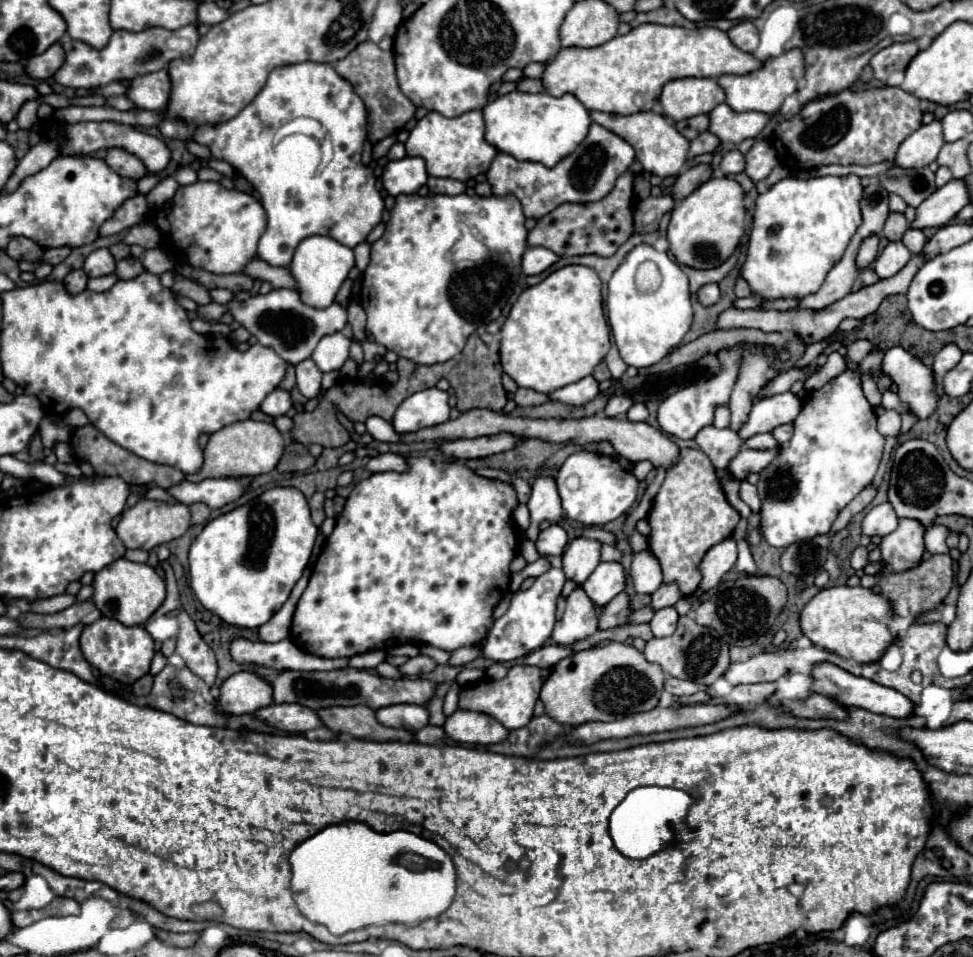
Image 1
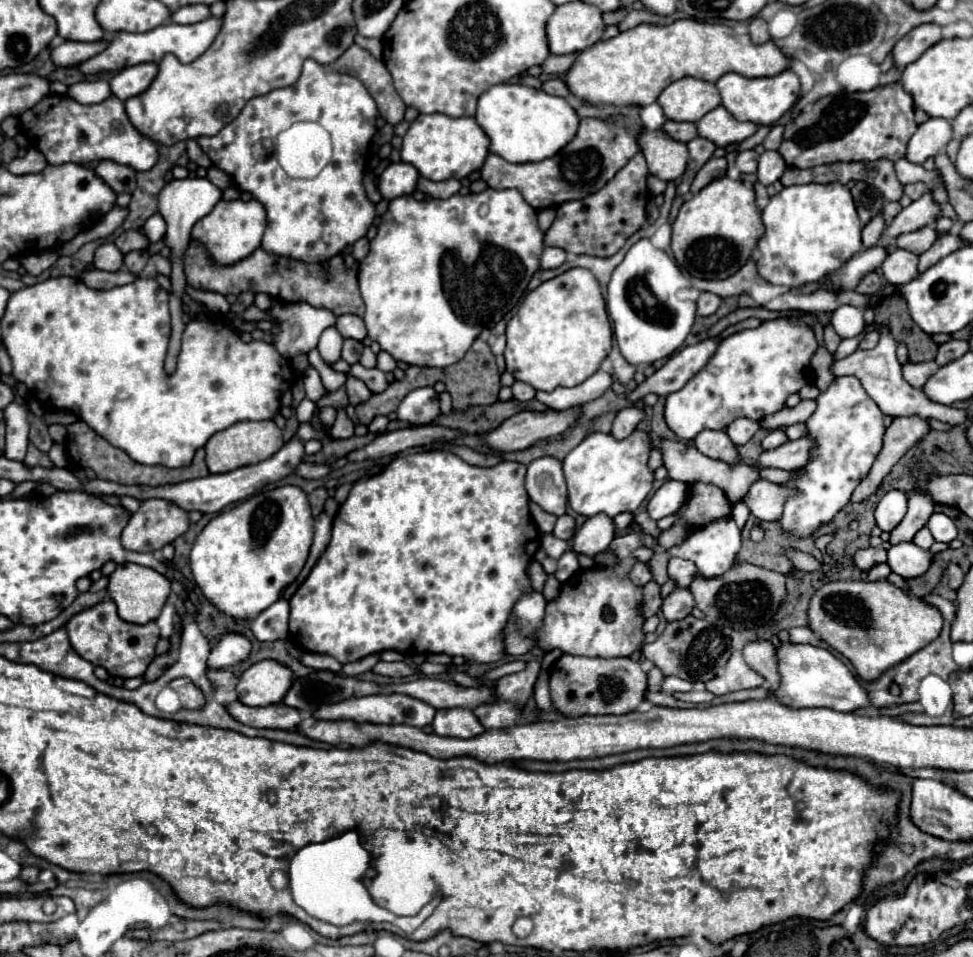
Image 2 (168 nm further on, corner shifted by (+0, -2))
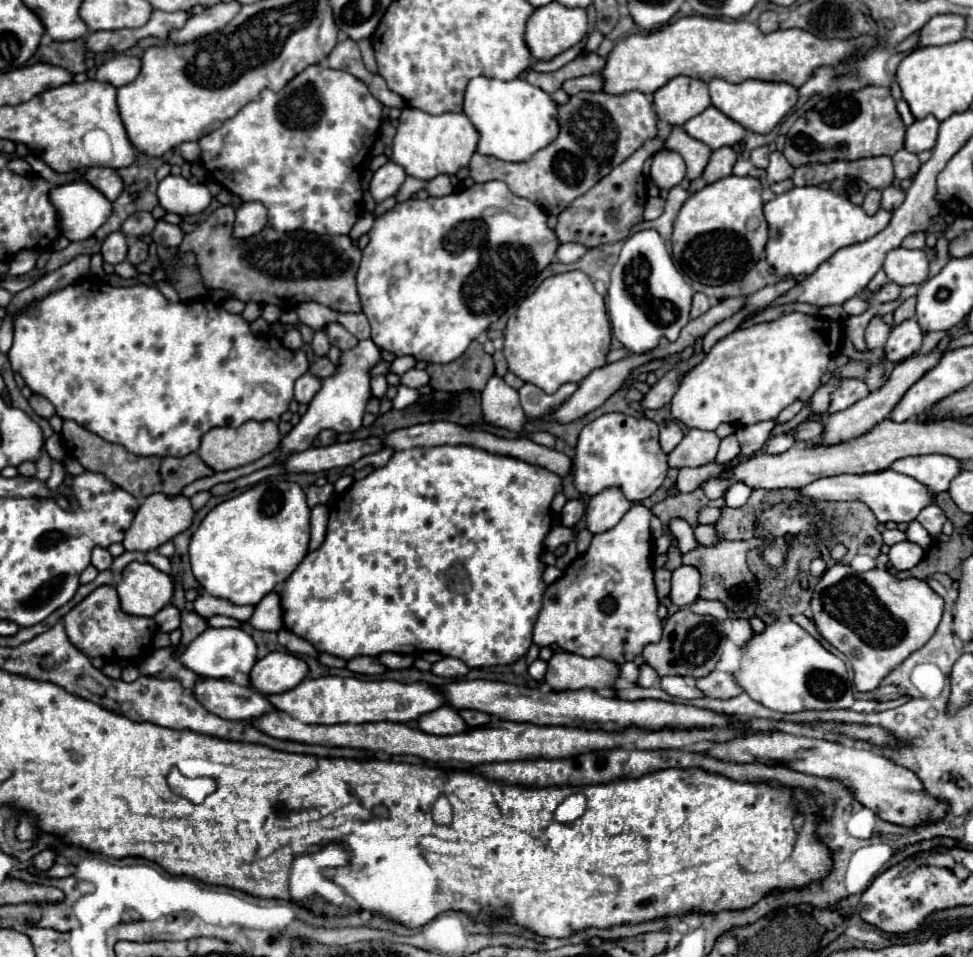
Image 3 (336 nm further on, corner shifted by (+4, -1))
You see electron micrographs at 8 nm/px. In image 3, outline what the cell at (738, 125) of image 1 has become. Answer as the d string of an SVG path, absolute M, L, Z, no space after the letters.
M714 106L690 118L682 128L688 136L708 144L712 150L718 150L722 146L734 146L746 134L746 130L738 122L734 122Z

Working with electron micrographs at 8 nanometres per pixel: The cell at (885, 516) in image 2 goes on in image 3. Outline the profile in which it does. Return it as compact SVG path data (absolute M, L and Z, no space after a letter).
M892 468L880 470L880 472L866 472L866 474L840 474L840 476L832 476L832 478L820 478L818 482L812 482L810 486L800 490L806 498L822 501L853 501L860 500L864 502L874 516L878 518L878 522L910 522L918 516L918 512L922 508L926 508L928 504L934 504L934 496L932 492L918 482L912 476L894 472Z

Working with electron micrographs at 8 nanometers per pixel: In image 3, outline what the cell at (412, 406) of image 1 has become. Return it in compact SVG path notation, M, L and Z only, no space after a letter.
M400 384L400 386L398 386L398 396L394 398L394 408L396 408L396 410L402 410L402 408L414 404L416 400L418 400L418 390Z

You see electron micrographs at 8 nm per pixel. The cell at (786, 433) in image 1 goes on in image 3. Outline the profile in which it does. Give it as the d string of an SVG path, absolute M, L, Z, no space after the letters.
M806 420L806 422L802 422L802 424L798 426L796 438L798 438L798 440L814 440L814 438L820 438L822 432L824 432L824 426L822 426L820 422L810 422L810 420Z

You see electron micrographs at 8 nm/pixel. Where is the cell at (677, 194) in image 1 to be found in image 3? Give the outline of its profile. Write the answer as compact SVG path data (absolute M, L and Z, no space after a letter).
M730 146L718 148L712 152L712 158L710 158L702 178L706 180L706 184L712 184L724 176L730 176L734 162L736 162L736 150L734 148L730 148Z

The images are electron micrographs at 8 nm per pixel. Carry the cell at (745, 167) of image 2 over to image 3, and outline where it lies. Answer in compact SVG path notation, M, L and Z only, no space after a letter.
M768 146L756 148L756 150L752 150L752 154L750 154L750 160L752 160L758 168L766 168L766 166L768 166L768 158L770 158L770 148L768 148Z

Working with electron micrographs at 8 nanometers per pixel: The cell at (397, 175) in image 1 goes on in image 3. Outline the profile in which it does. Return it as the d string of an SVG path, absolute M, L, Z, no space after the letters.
M386 162L380 170L374 172L374 178L370 182L370 194L374 198L376 204L380 204L382 200L394 196L398 192L398 188L402 186L406 178L406 172L402 170L402 166L394 164L394 162Z

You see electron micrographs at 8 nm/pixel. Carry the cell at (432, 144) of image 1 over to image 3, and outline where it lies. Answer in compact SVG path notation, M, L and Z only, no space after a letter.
M404 106L398 118L396 136L392 142L390 160L400 164L404 172L418 180L432 180L438 174L456 174L458 168L468 166L470 154L476 152L478 132L472 122L462 112L444 112L444 114L428 114L418 108Z

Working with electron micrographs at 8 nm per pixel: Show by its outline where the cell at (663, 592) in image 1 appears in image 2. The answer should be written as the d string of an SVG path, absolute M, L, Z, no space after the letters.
M674 557L668 563L668 577L674 581L676 589L688 589L692 583L692 575L694 575L694 565L686 563L686 559Z

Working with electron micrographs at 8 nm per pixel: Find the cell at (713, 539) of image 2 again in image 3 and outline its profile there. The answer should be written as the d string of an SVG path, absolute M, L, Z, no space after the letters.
M696 526L694 528L694 536L698 538L698 542L702 542L704 546L710 546L714 542L718 542L718 536L716 536L716 530L712 526Z

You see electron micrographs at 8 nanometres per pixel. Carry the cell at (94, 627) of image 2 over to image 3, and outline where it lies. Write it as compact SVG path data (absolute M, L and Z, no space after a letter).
M114 586L96 588L78 606L74 606L62 620L70 642L90 658L102 656L108 660L120 660L120 658L142 656L150 650L152 638L156 634L154 618L130 616L122 612Z

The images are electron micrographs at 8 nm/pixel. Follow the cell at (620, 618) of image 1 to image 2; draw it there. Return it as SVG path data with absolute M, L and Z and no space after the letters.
M654 581L646 583L644 589L642 589L642 603L640 603L640 609L638 609L640 615L642 615L644 619L650 619L652 615L658 613L660 605L662 605L662 599L660 599L660 587L658 587Z

